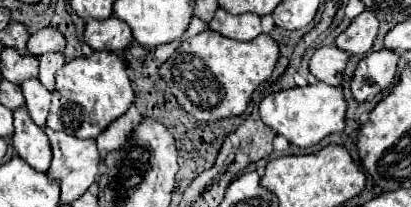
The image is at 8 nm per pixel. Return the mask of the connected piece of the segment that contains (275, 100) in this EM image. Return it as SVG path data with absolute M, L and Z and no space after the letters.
M323 82L317 84L307 84L305 88L289 88L289 90L279 90L273 94L267 94L261 100L259 106L259 116L263 124L267 124L275 134L285 136L291 144L309 148L319 144L325 136L333 132L341 132L345 128L345 98L339 88L327 86Z

